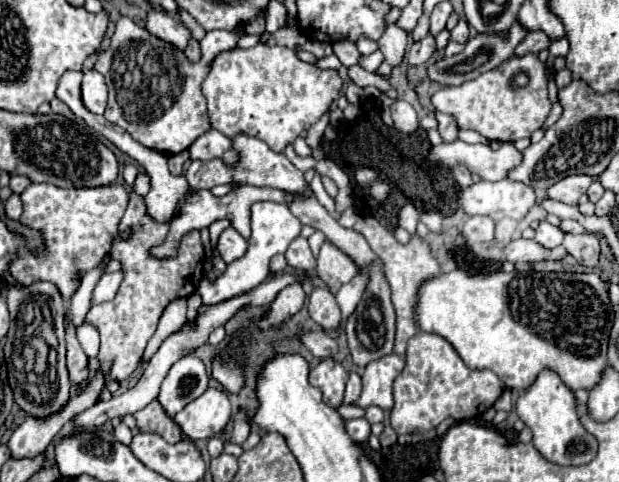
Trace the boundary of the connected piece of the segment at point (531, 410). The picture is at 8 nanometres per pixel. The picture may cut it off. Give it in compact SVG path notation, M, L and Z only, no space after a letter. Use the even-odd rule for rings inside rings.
M544 370L538 380L522 392L516 402L516 414L532 430L532 444L548 462L558 466L582 466L594 460L598 442L582 428L576 416L576 398L556 372Z

